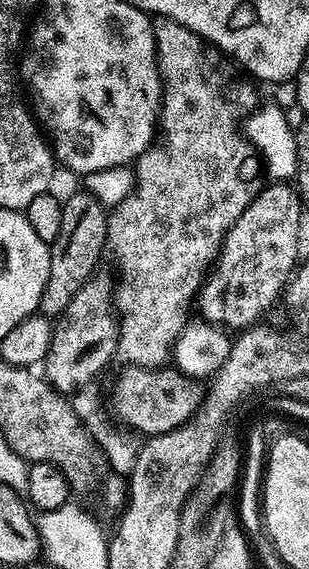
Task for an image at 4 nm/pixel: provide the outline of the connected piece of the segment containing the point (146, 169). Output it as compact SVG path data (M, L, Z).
M156 16L151 23L153 39L155 40L155 62L159 64L159 80L163 82L163 100L159 110L157 122L157 132L155 140L147 146L147 150L134 162L135 186L131 194L123 202L112 208L107 214L107 240L106 252L111 252L111 261L115 264L114 272L118 281L114 286L113 304L115 312L119 318L119 345L117 348L118 360L123 360L127 365L141 365L145 369L153 369L164 364L163 361L172 356L175 348L175 340L179 337L179 332L189 320L187 314L187 304L192 304L193 298L198 294L208 272L209 266L219 255L219 248L223 246L225 235L233 223L249 207L249 203L255 194L259 192L261 185L261 158L254 145L247 140L241 126L245 118L254 113L257 108L255 102L255 89L252 78L232 58L228 57L218 45L212 45L201 35L197 35L194 30L185 27L181 23L171 21L167 17Z

